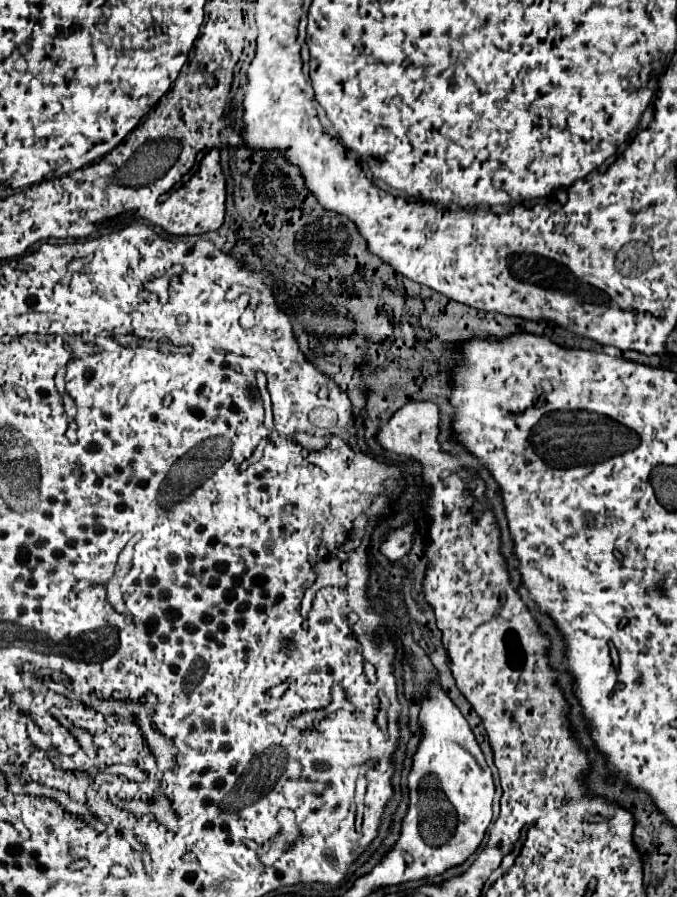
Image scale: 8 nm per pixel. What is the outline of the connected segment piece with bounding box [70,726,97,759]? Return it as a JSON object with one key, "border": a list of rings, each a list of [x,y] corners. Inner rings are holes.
{"border":[[[74,726],[72,728],[70,728],[70,730],[74,734],[74,736],[77,738],[77,740],[78,740],[81,748],[84,750],[84,752],[90,758],[96,759],[97,753],[93,746],[92,735],[88,731],[75,728]]]}

